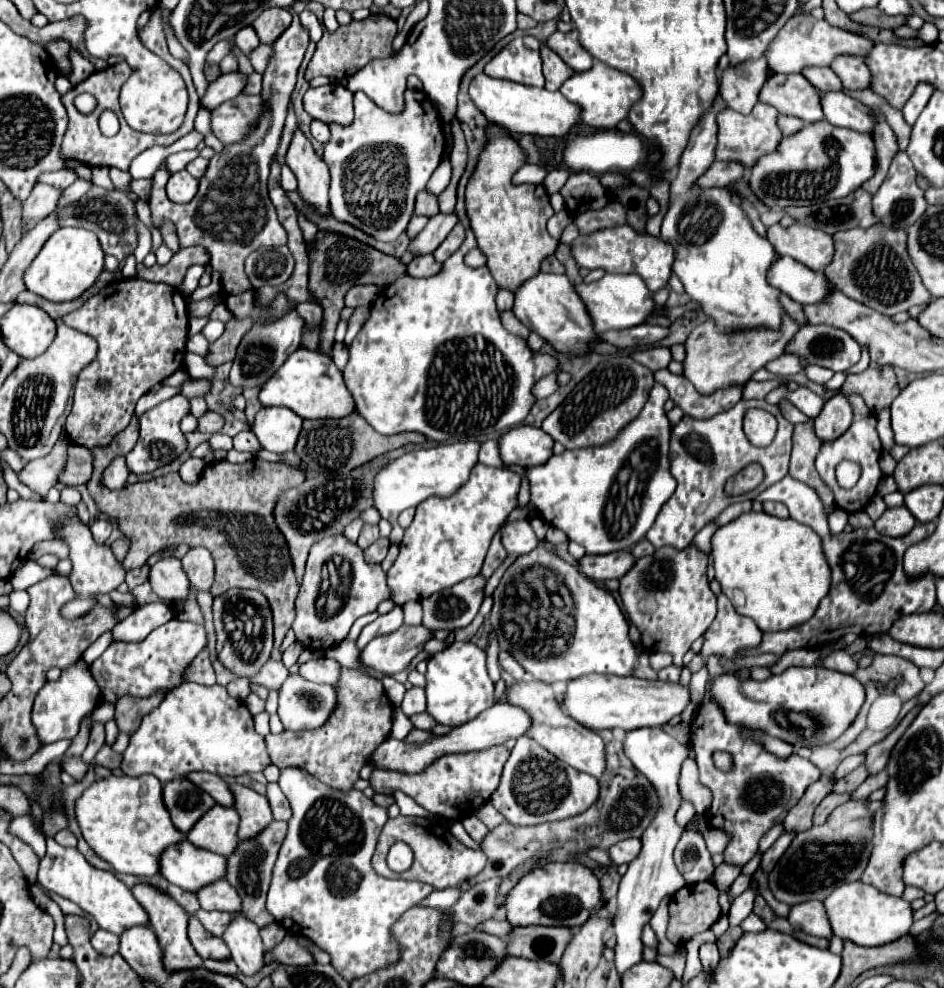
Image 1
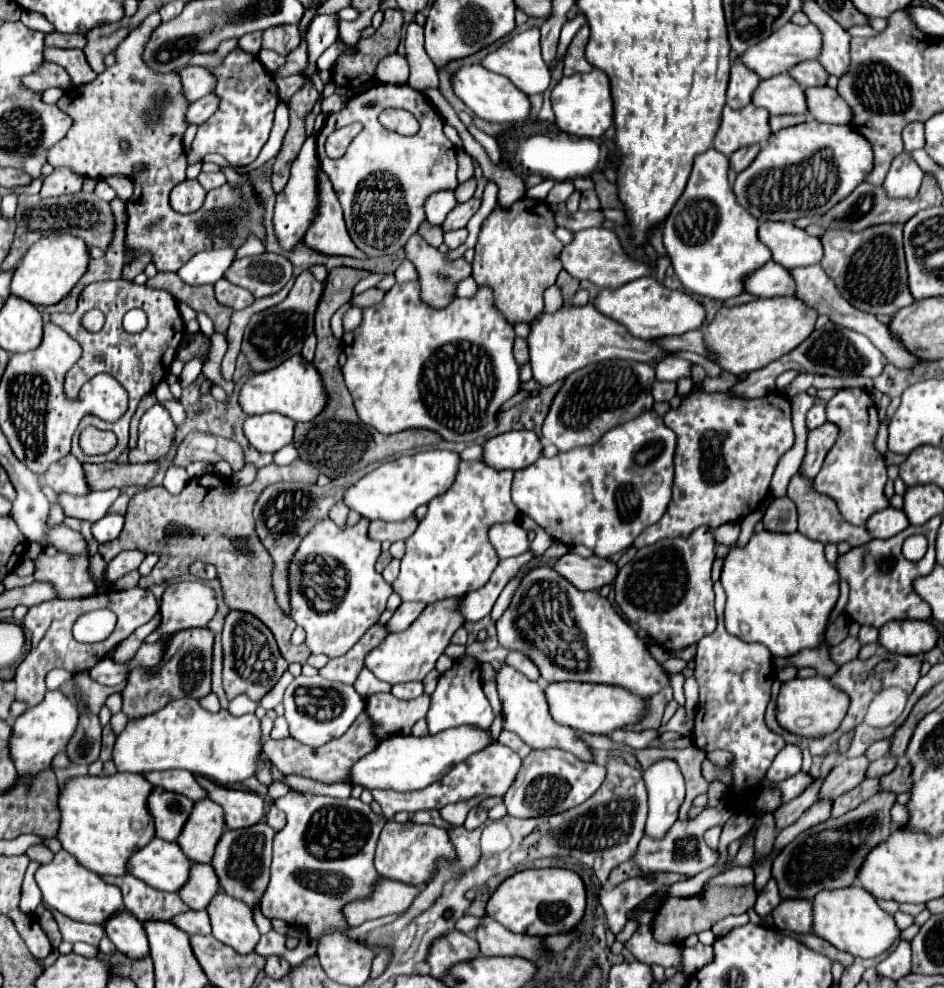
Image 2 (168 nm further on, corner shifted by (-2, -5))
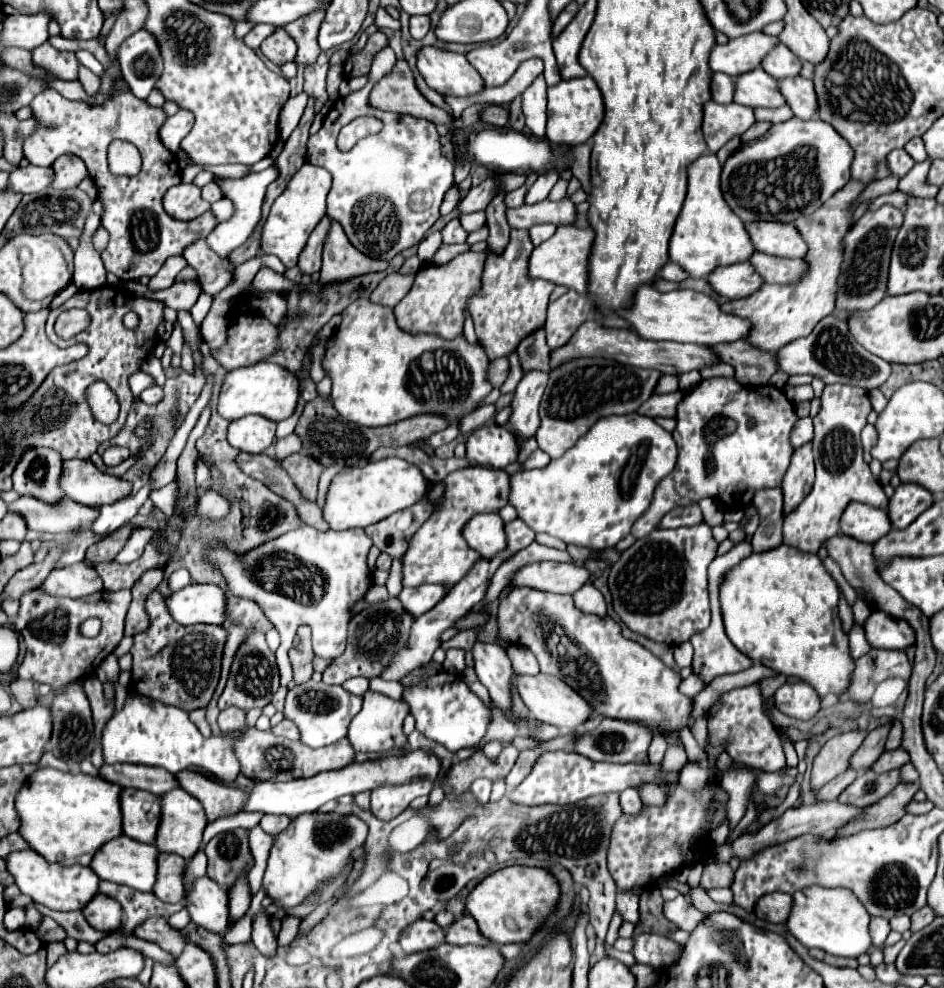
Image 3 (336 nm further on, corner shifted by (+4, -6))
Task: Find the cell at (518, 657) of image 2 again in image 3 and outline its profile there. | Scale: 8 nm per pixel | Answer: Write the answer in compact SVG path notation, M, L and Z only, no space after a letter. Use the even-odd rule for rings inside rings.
M509 645L507 655L509 655L517 675L537 675L539 673L537 659L529 649L525 649L521 645Z

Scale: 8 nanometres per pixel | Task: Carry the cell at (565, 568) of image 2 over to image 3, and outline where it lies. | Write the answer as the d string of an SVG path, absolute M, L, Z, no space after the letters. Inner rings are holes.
M533 563L523 567L513 579L513 587L533 587L541 591L553 591L553 593L575 593L585 583L589 583L591 571L577 563Z

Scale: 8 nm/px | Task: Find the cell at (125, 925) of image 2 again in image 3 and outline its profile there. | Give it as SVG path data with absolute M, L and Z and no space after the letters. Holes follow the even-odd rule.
M103 893L93 897L93 901L83 909L83 915L93 929L105 933L119 933L123 923L123 907Z

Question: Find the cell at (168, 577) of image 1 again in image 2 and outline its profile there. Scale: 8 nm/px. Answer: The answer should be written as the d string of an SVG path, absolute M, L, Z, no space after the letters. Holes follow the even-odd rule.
M183 580L171 584L161 598L163 622L145 638L145 642L157 642L157 638L173 634L183 628L207 626L217 612L215 590L199 580Z

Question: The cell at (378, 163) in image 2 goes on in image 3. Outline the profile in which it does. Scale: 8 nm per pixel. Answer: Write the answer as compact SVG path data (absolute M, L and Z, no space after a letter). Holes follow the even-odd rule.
M391 47L381 49L373 59L373 65L369 71L369 83L363 89L333 101L333 105L331 105L325 121L323 121L323 127L315 135L311 135L307 141L307 161L327 169L333 177L333 185L331 185L331 191L327 195L327 215L341 223L347 239L351 241L351 245L355 249L359 249L361 253L365 253L369 257L377 257L377 259L385 259L385 261L391 261L397 253L413 247L415 243L419 243L425 237L425 233L431 229L431 225L441 217L439 207L441 207L445 193L455 185L453 163L447 157L443 157L439 135L437 135L437 129L433 123L429 123L427 119L413 117L413 115L377 111L377 109L371 109L367 105L369 91L373 89L373 85L381 77L389 75L389 71L395 67L395 61L397 59L395 59L395 53ZM363 115L373 115L373 117L381 119L383 129L377 135L365 137L359 143L355 143L355 147L351 151L341 153L335 147L337 133L351 119L357 119Z

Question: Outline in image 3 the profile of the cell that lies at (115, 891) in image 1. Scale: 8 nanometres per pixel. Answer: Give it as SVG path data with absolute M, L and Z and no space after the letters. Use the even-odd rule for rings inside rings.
M15 851L7 857L7 869L15 877L15 885L21 893L29 895L35 903L41 903L53 911L79 911L99 893L99 879L89 867L73 865L61 867L45 861L37 851Z

